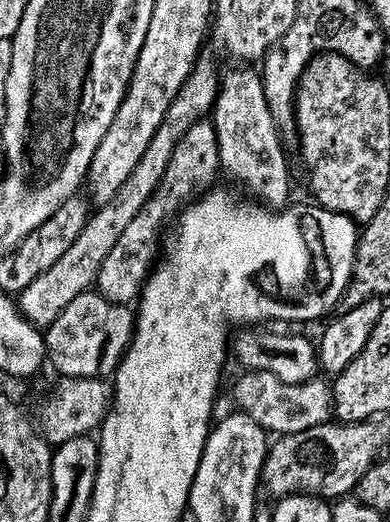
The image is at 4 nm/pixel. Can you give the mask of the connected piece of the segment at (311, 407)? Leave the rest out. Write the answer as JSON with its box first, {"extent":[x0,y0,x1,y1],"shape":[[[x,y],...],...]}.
{"extent":[235,370,333,435],"shape":[[[264,370],[243,372],[235,382],[235,402],[239,405],[236,407],[272,435],[305,432],[305,428],[319,426],[333,414],[333,390],[322,380],[322,377],[316,376],[309,382],[285,384],[285,380],[277,380],[277,376]]]}

